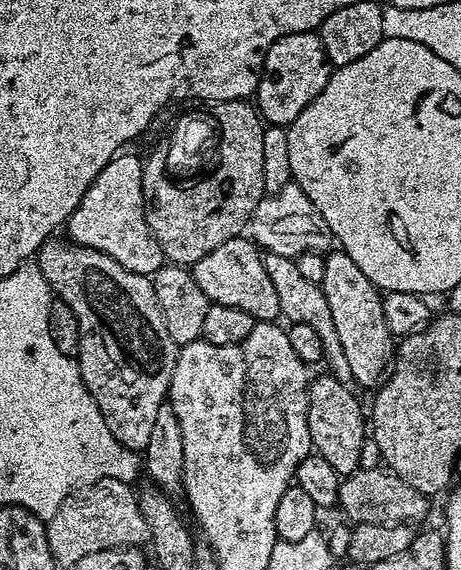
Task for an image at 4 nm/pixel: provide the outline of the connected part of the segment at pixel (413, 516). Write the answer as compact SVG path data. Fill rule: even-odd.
M363 466L352 472L349 476L344 477L338 483L338 507L351 518L352 523L365 525L395 525L395 524L416 524L421 521L429 510L430 501L421 491L412 489L403 482L402 479L392 472L380 468L368 468Z

